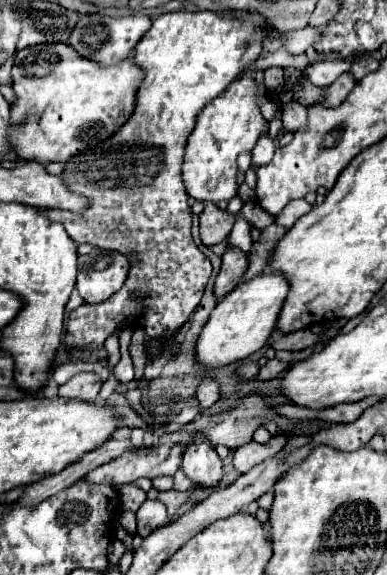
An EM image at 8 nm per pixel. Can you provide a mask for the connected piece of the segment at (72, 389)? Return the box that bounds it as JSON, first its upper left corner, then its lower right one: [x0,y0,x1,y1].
[58,373,102,401]

